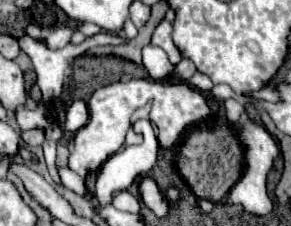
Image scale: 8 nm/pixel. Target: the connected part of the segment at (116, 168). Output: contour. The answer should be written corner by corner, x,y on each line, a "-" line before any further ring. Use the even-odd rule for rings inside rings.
138,120
134,130
144,130
140,144
126,146
120,154
110,156
96,176
96,200
100,206
110,206
112,192
126,190
138,176
144,176
158,160
158,140
148,120

